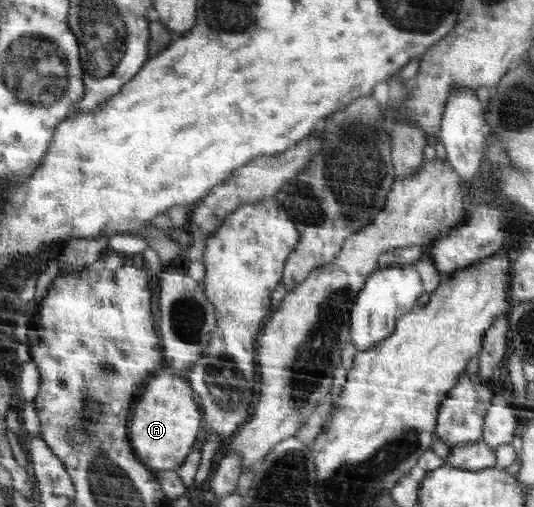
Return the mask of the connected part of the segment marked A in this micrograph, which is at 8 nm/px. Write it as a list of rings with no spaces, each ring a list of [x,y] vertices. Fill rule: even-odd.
[[[160,374],[146,384],[134,408],[134,450],[138,458],[158,471],[176,471],[190,454],[192,442],[199,436],[202,424],[200,410],[194,402],[194,392],[188,382],[176,374]]]

